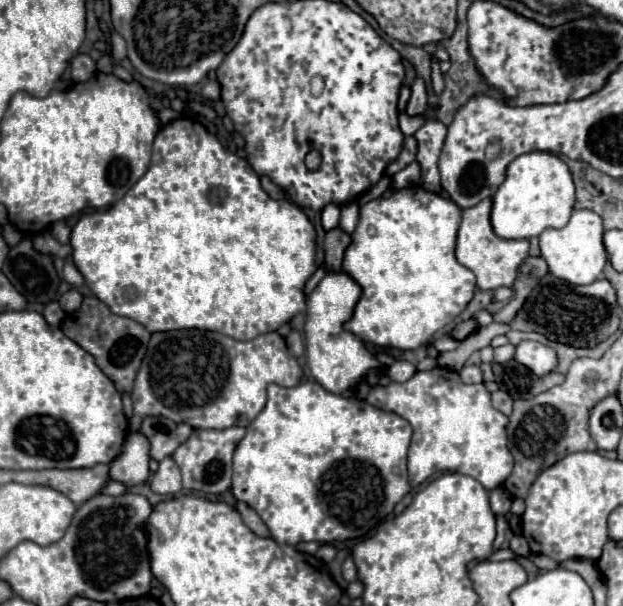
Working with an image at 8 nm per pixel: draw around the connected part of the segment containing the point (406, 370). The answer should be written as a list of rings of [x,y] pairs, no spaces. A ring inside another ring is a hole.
[[[398,360],[398,362],[394,362],[388,368],[388,378],[392,382],[406,382],[414,372],[416,372],[416,366],[414,364],[410,364],[406,360]]]

